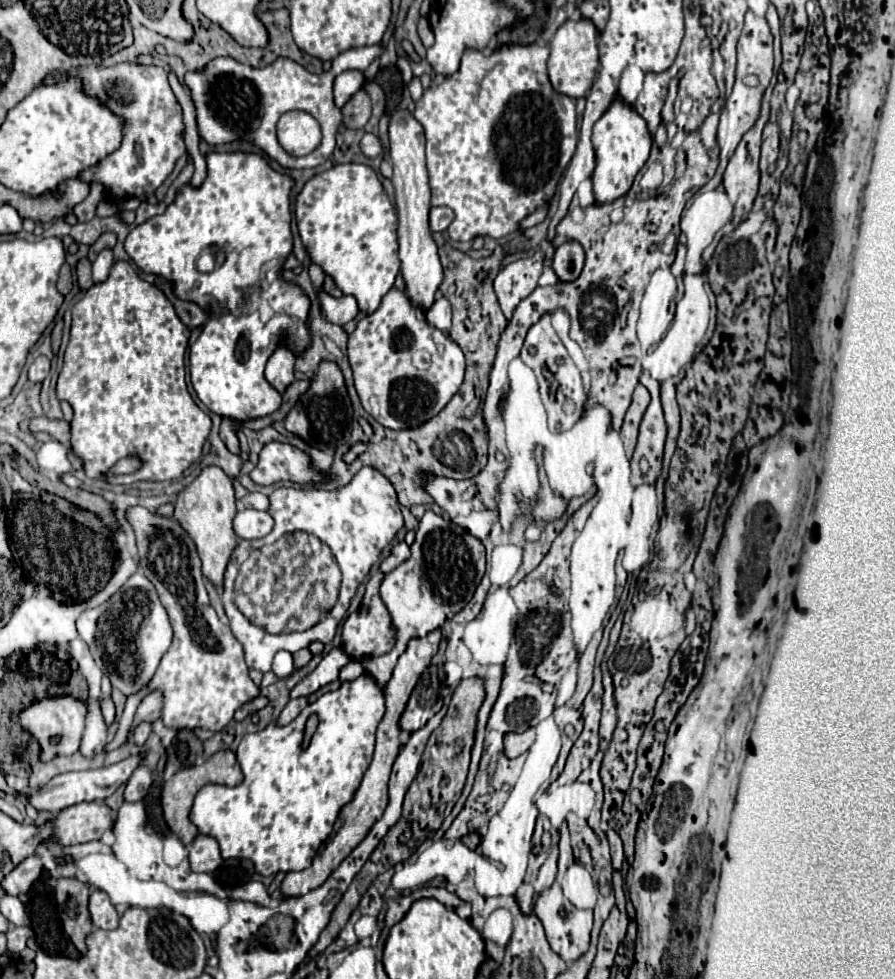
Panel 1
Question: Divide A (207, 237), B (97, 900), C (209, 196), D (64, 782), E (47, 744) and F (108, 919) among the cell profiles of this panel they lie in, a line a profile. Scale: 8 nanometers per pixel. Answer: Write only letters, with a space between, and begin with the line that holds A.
A C
B F
D
E

